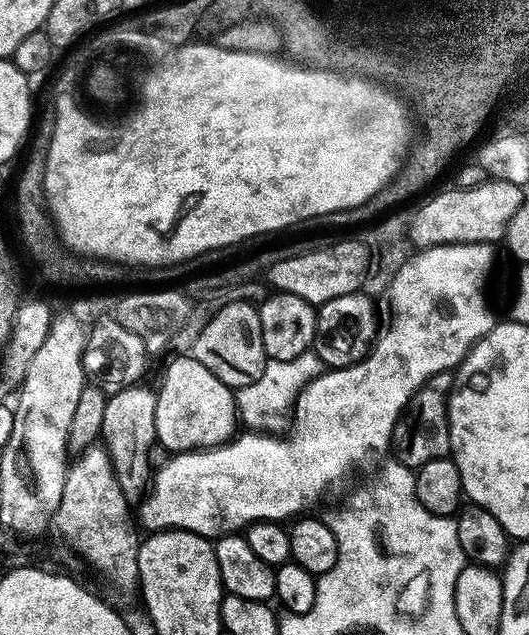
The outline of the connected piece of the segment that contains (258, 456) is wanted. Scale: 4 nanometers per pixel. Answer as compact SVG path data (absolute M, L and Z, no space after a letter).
M446 243L412 253L403 265L394 268L392 275L395 276L387 287L391 324L378 332L365 359L351 367L337 367L321 373L303 388L297 400L299 428L295 436L274 439L276 436L271 433L243 433L247 435L240 434L221 447L172 454L166 465L154 472L153 486L142 500L143 508L137 511L138 518L140 515L148 527L146 530L151 533L172 529L188 531L214 541L242 532L263 519L287 521L306 512L303 510L354 463L361 462L374 451L388 450L391 434L409 400L431 376L458 368L476 341L494 329L497 316L491 312L483 290L495 263L495 250L490 243Z

